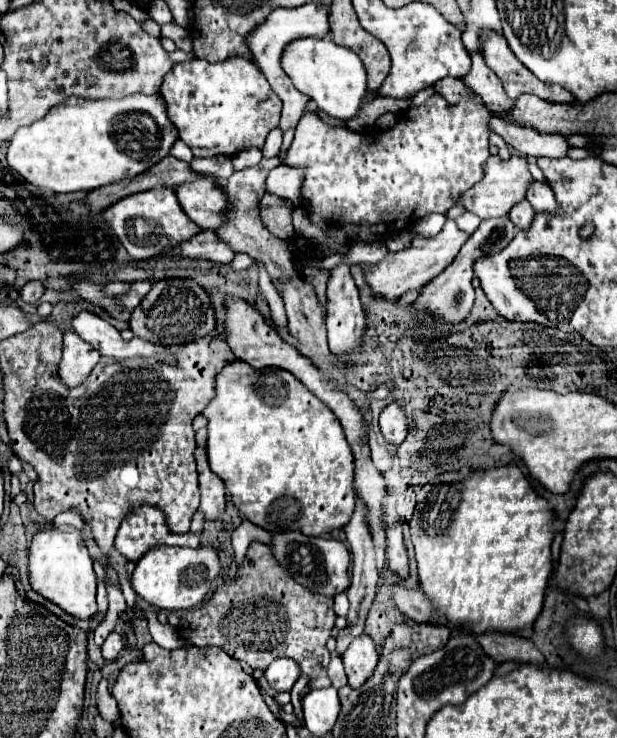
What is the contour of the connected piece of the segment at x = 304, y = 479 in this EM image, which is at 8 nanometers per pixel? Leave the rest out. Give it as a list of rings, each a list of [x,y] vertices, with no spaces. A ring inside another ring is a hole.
[[[242,360],[230,362],[230,366],[218,374],[216,398],[206,406],[202,416],[208,418],[206,452],[210,468],[224,480],[226,492],[246,520],[268,532],[298,530],[306,536],[322,536],[346,526],[356,500],[352,488],[352,450],[340,420],[300,380],[286,370],[250,370]]]

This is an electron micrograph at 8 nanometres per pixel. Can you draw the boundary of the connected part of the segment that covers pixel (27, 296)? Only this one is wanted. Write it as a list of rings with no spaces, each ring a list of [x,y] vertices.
[[[34,280],[34,282],[28,282],[28,284],[22,288],[20,298],[22,298],[26,304],[34,304],[34,302],[38,302],[38,300],[42,298],[44,292],[46,292],[46,288],[42,286],[42,282]]]

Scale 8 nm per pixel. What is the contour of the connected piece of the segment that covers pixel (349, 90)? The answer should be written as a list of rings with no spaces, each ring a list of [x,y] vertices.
[[[300,38],[286,44],[280,62],[282,70],[294,82],[294,86],[302,94],[310,96],[322,112],[344,122],[358,114],[360,104],[366,96],[366,72],[360,58],[352,50],[338,46],[332,40]]]

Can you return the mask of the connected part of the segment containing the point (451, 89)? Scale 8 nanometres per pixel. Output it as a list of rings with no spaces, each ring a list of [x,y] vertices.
[[[442,78],[442,82],[436,82],[434,88],[438,94],[442,94],[446,100],[450,100],[450,104],[460,102],[462,98],[474,96],[472,90],[464,82],[460,82],[460,78]]]

